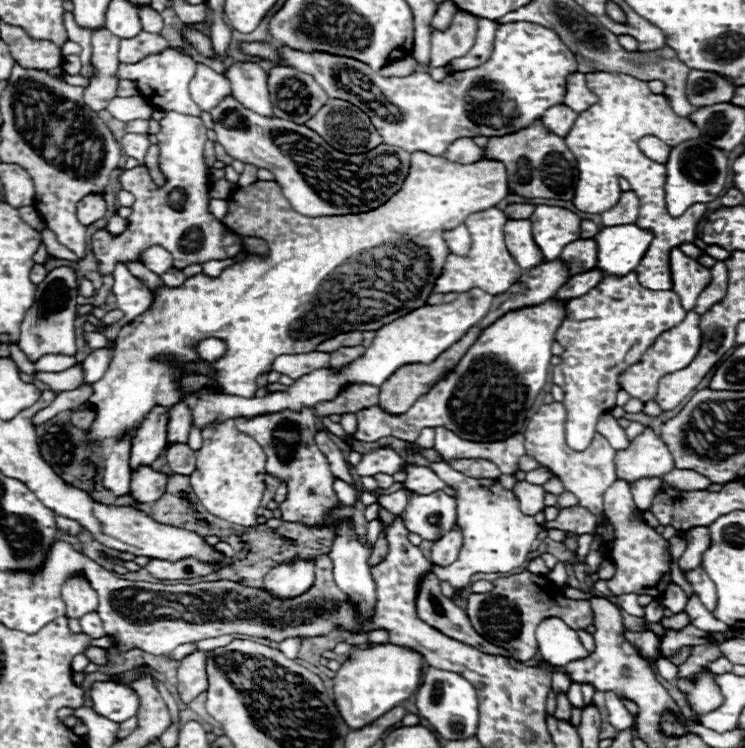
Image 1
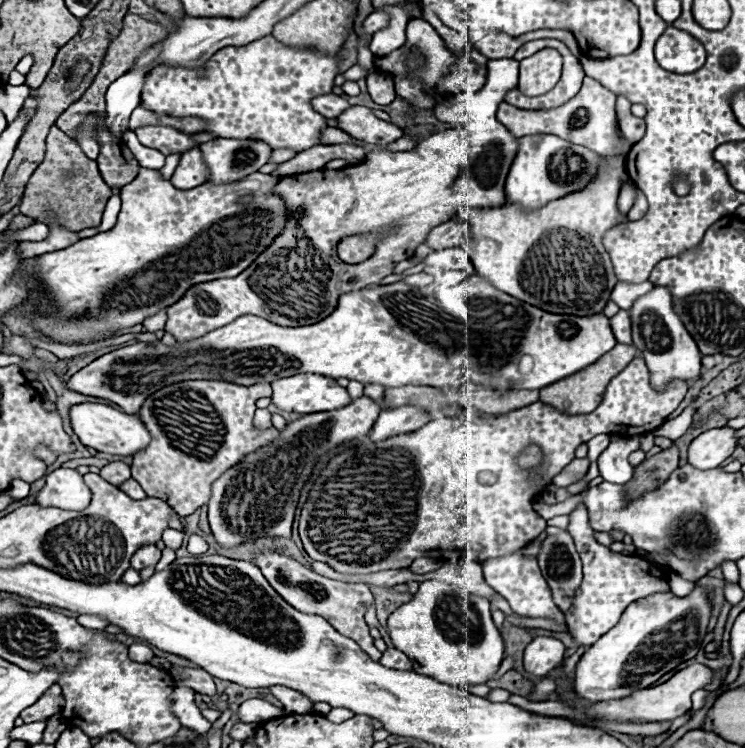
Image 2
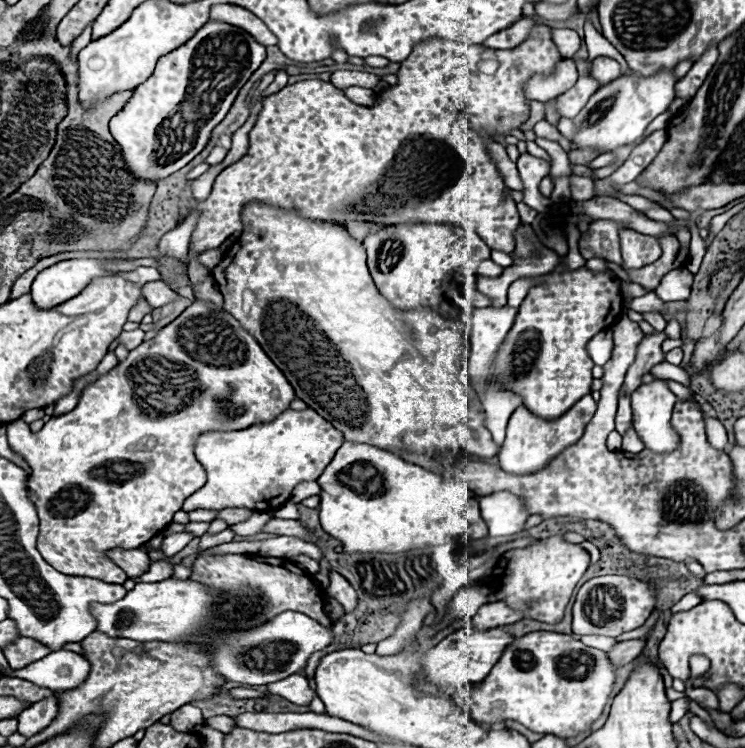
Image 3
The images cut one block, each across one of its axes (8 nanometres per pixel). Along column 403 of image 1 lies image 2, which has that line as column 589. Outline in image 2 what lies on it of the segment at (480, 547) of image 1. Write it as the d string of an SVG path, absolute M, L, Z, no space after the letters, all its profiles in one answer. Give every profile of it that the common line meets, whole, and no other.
M600 434L589 440L586 444L588 446L587 457L591 462L598 460L601 453L608 447L610 443L610 435Z

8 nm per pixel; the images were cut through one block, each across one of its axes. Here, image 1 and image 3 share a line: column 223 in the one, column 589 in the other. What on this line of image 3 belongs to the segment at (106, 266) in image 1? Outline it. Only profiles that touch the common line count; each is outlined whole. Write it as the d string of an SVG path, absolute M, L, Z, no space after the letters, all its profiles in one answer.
M594 220L588 224L588 230L580 236L578 240L578 250L580 254L590 260L590 258L604 258L608 262L614 262L622 266L622 256L620 256L620 230L628 228L622 222L616 220Z

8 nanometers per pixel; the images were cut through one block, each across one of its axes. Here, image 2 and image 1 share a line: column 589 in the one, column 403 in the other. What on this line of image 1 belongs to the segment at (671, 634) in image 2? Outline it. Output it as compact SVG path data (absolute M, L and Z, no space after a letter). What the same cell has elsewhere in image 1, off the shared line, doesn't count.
M380 644L366 650L354 650L334 676L334 704L350 730L360 730L410 698L420 686L422 656L414 650Z

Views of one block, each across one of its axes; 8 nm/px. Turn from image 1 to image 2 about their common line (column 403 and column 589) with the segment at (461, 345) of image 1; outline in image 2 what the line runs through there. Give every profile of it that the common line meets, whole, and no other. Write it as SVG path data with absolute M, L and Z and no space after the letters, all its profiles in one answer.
M616 344L606 356L602 356L602 360L598 360L590 368L584 368L582 372L578 372L574 376L568 376L566 380L560 380L558 384L550 384L550 386L542 388L540 390L542 402L556 408L556 410L560 410L560 412L566 412L566 414L590 414L600 404L600 398L602 398L602 392L604 392L606 384L618 372L622 372L626 368L626 364L630 364L630 360L634 360L634 356L636 356L634 346Z

